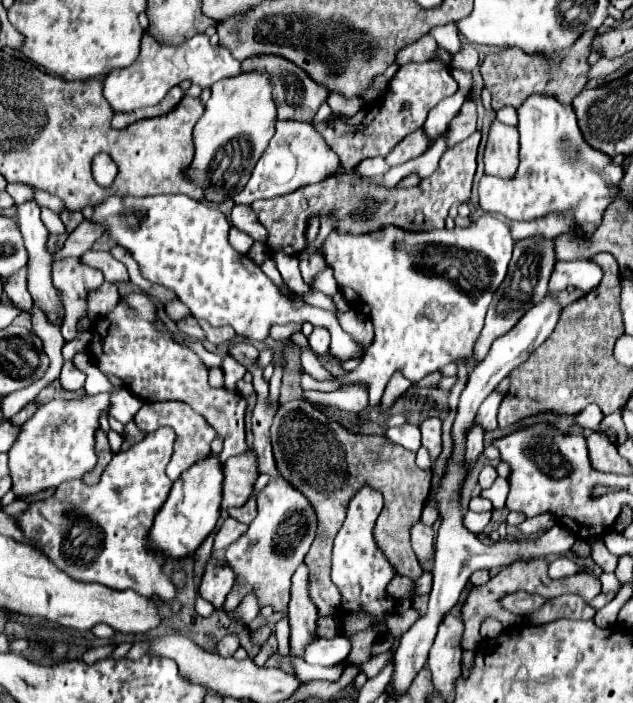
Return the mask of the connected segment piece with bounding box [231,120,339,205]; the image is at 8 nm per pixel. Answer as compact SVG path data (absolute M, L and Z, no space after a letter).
M277 122L277 132L269 142L269 148L257 162L247 186L237 192L231 200L235 204L251 205L256 200L271 199L273 196L283 196L295 192L301 186L321 182L331 176L339 168L339 158L335 152L323 142L317 130L307 122Z

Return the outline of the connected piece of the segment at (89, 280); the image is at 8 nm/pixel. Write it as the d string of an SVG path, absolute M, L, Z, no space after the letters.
M77 258L53 264L53 286L61 292L61 300L65 300L65 322L61 334L67 342L77 336L77 324L87 316L87 294L101 284L101 270L85 266Z

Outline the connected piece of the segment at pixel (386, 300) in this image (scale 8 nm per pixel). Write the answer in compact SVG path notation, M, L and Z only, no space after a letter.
M483 214L471 226L455 226L453 230L443 228L431 232L405 232L401 228L387 226L379 232L361 236L339 234L333 230L323 244L323 256L333 268L335 280L349 304L355 308L357 302L357 308L361 308L361 312L371 318L375 326L375 340L365 350L359 366L349 374L337 376L335 380L318 381L304 372L301 376L302 390L329 393L339 390L343 384L363 382L369 388L367 410L371 410L379 406L381 394L393 372L401 372L407 380L417 383L423 376L439 370L441 366L455 362L459 356L471 356L473 344L483 330L485 314L493 292L499 288L507 274L513 244L515 240L511 238L507 222L501 216L493 214Z

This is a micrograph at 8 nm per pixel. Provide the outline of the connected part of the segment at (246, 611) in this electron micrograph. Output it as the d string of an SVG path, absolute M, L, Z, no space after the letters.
M249 592L249 596L245 596L245 600L239 604L239 608L235 612L243 620L243 624L249 626L257 618L259 610L261 610L261 606L257 604L257 596L253 596L253 592Z

